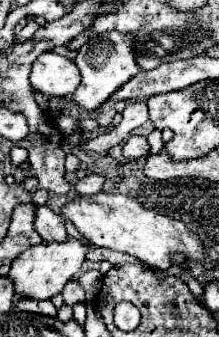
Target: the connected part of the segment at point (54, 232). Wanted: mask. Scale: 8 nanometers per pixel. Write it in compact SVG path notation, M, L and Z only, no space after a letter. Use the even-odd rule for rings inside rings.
M35 207L35 231L45 241L65 241L67 237L63 217L53 213L49 207Z

